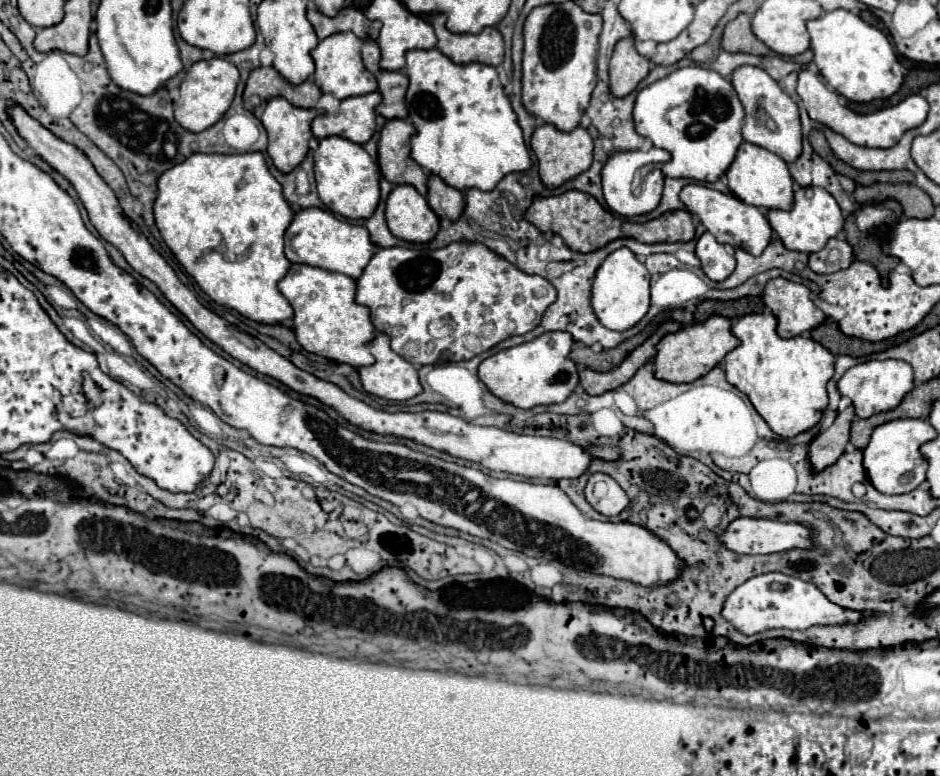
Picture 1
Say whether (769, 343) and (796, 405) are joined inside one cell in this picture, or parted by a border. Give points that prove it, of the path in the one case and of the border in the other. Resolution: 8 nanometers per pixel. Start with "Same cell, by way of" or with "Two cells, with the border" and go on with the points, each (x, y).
Same cell, by way of (783, 374)

